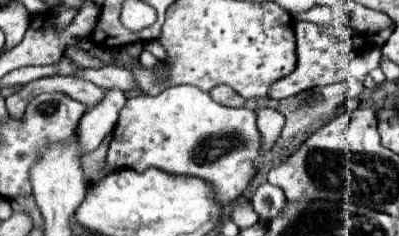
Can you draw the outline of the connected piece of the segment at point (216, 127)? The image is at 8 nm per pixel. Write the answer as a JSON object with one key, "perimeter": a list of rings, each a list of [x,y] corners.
{"perimeter":[[[170,86],[166,88],[164,92],[160,92],[158,96],[148,96],[148,94],[134,94],[126,100],[126,106],[120,110],[120,118],[116,122],[116,128],[114,128],[114,136],[112,136],[112,142],[110,142],[110,150],[108,150],[108,156],[106,156],[106,170],[108,172],[114,172],[118,168],[132,168],[136,172],[144,172],[148,168],[160,168],[160,170],[166,170],[170,174],[186,174],[186,176],[198,176],[210,184],[214,184],[218,196],[216,200],[226,206],[230,204],[234,198],[238,198],[246,188],[248,184],[254,180],[254,176],[258,174],[258,170],[262,170],[264,166],[270,164],[270,158],[264,154],[262,150],[262,136],[256,128],[256,112],[254,110],[248,110],[248,108],[230,108],[230,106],[222,106],[218,102],[212,100],[212,96],[200,88],[194,88],[194,86]]]}

